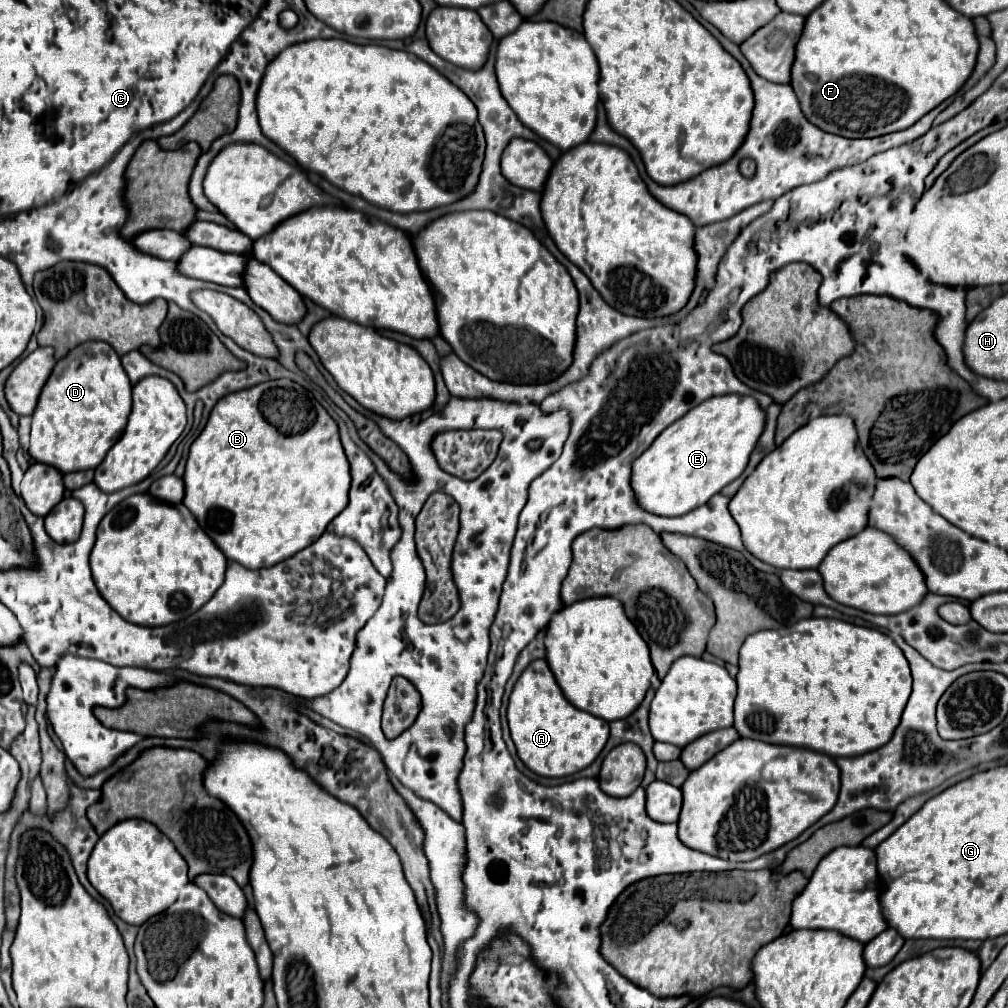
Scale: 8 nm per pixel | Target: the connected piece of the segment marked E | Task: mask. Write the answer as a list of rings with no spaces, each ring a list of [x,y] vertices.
[[[715,396],[699,406],[691,408],[683,418],[675,420],[671,426],[667,426],[655,442],[641,454],[637,460],[633,460],[631,470],[631,490],[635,494],[635,502],[645,512],[657,514],[657,516],[683,516],[691,512],[693,508],[705,504],[713,494],[717,494],[723,486],[739,478],[749,462],[749,454],[755,448],[761,430],[765,426],[765,412],[759,408],[757,400],[751,396]]]

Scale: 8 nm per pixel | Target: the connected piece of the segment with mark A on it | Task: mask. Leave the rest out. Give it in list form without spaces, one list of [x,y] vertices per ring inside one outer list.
[[[545,660],[531,662],[519,676],[509,698],[507,720],[521,762],[531,772],[547,778],[571,776],[587,768],[609,738],[609,724],[605,720],[577,710],[565,700]]]

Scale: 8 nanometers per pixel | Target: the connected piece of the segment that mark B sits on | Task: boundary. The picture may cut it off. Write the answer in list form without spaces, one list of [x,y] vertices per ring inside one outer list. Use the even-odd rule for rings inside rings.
[[[287,378],[281,380],[271,380],[271,382],[261,382],[253,388],[245,388],[233,394],[227,394],[217,402],[217,406],[211,410],[211,416],[207,420],[207,426],[199,434],[199,438],[191,444],[189,458],[187,458],[187,468],[185,468],[185,498],[183,504],[191,510],[191,514],[197,518],[199,526],[207,532],[207,536],[223,550],[223,554],[229,560],[235,560],[243,564],[245,568],[259,570],[267,566],[275,566],[277,562],[283,562],[285,558],[291,558],[299,550],[307,548],[313,544],[327,528],[327,524],[347,506],[349,502],[349,486],[351,486],[351,474],[349,474],[349,462],[343,452],[341,440],[339,440],[339,428],[337,422],[327,414],[327,410],[313,398],[309,390],[305,390],[301,384],[291,382]]]

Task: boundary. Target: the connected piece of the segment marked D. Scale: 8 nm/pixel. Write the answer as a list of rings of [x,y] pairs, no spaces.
[[[83,342],[73,348],[65,360],[61,360],[53,376],[47,380],[31,422],[31,446],[29,454],[43,464],[55,466],[59,472],[91,470],[101,464],[109,448],[121,438],[127,416],[131,412],[131,382],[121,366],[117,352],[107,342]]]

